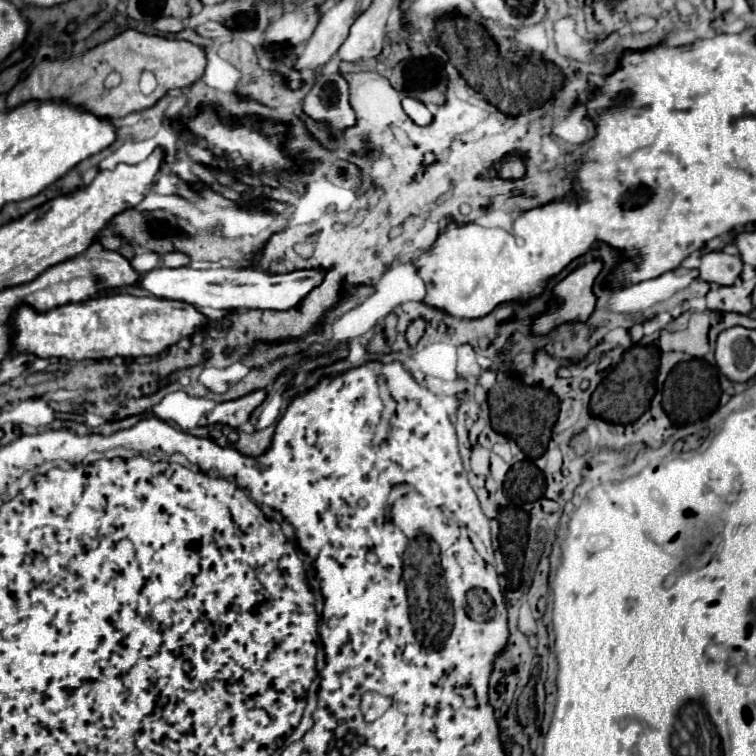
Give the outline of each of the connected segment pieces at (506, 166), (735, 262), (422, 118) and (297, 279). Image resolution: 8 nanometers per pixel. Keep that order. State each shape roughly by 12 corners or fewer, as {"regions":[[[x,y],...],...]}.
{"regions":[[[508,157],[500,163],[500,177],[518,179],[524,175],[524,161]],[[724,251],[700,257],[698,279],[732,285],[742,259]],[[406,97],[404,111],[416,125],[428,125],[432,113],[422,101]],[[160,267],[138,287],[216,309],[290,309],[322,269]]]}

